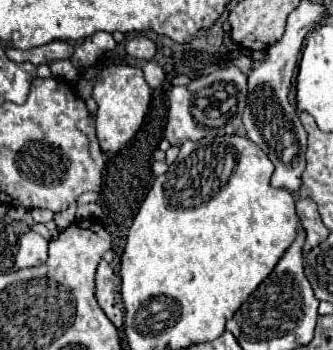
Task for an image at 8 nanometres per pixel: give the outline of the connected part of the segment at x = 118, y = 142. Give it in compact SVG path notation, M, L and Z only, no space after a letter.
M114 64L102 68L92 86L92 98L98 104L96 112L96 138L102 150L122 150L128 140L138 132L144 122L150 104L150 86L144 80L144 74L136 66L128 64Z

